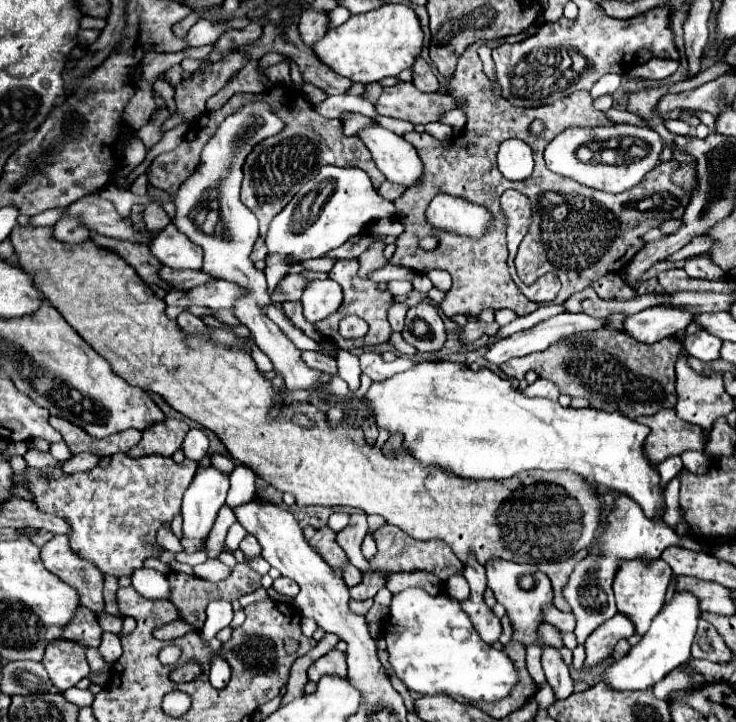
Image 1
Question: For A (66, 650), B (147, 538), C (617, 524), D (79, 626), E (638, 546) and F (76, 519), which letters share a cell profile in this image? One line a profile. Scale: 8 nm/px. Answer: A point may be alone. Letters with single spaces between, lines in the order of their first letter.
A
B F
C E
D

